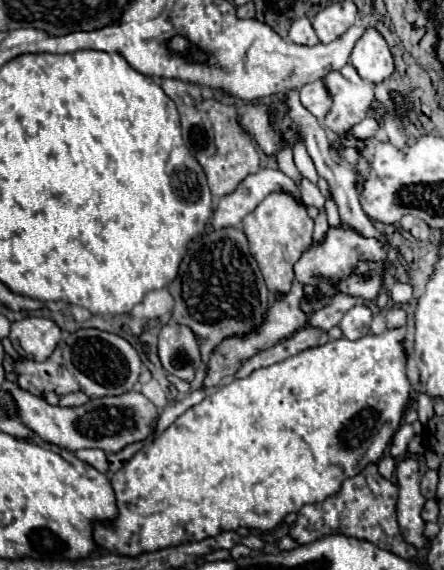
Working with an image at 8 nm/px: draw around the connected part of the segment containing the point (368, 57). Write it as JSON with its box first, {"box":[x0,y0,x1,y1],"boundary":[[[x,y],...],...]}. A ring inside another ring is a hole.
{"box":[350,28,394,84],"boundary":[[[368,28],[364,36],[356,42],[350,56],[350,64],[364,80],[372,84],[384,82],[394,72],[394,60],[390,48],[374,28]]]}

